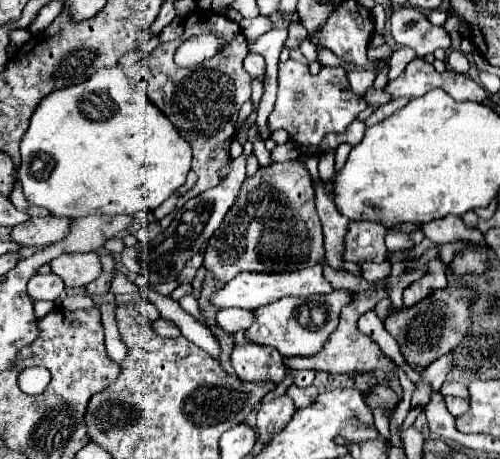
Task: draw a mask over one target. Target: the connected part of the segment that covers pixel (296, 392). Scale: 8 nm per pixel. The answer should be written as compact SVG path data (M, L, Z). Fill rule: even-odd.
M289 386L287 396L295 402L295 408L305 408L305 406L311 406L311 402L315 402L315 398L317 398L317 388L315 388L315 386L309 386L309 388Z

